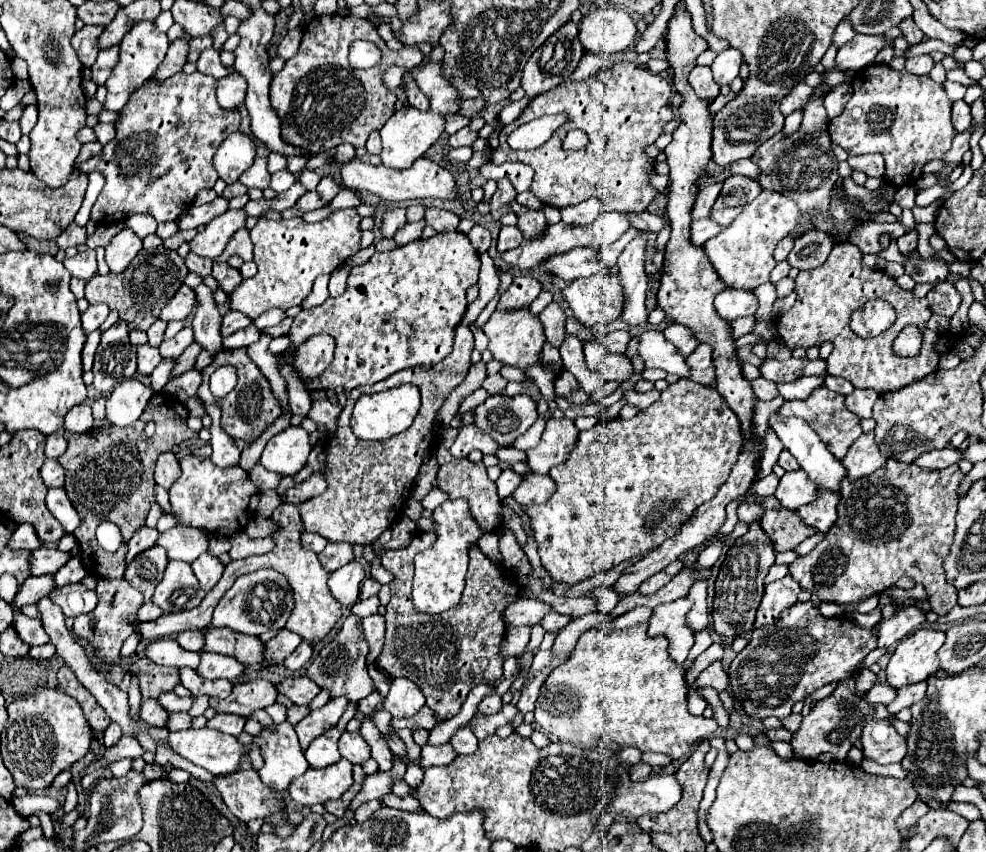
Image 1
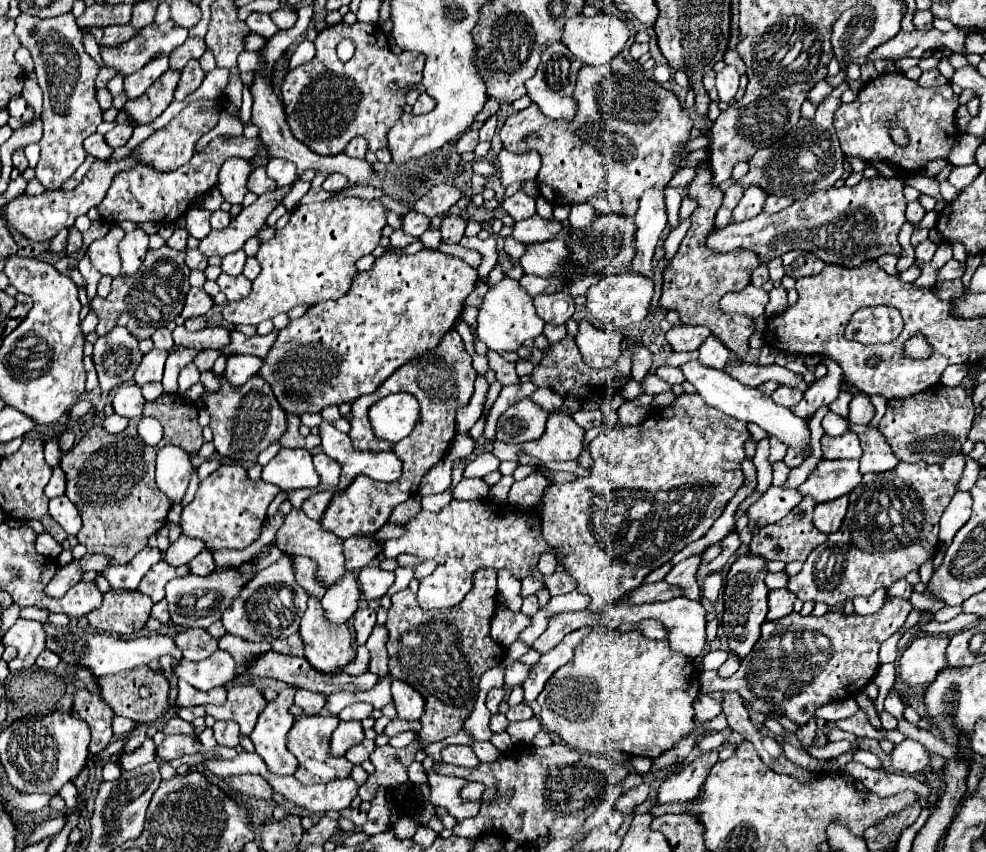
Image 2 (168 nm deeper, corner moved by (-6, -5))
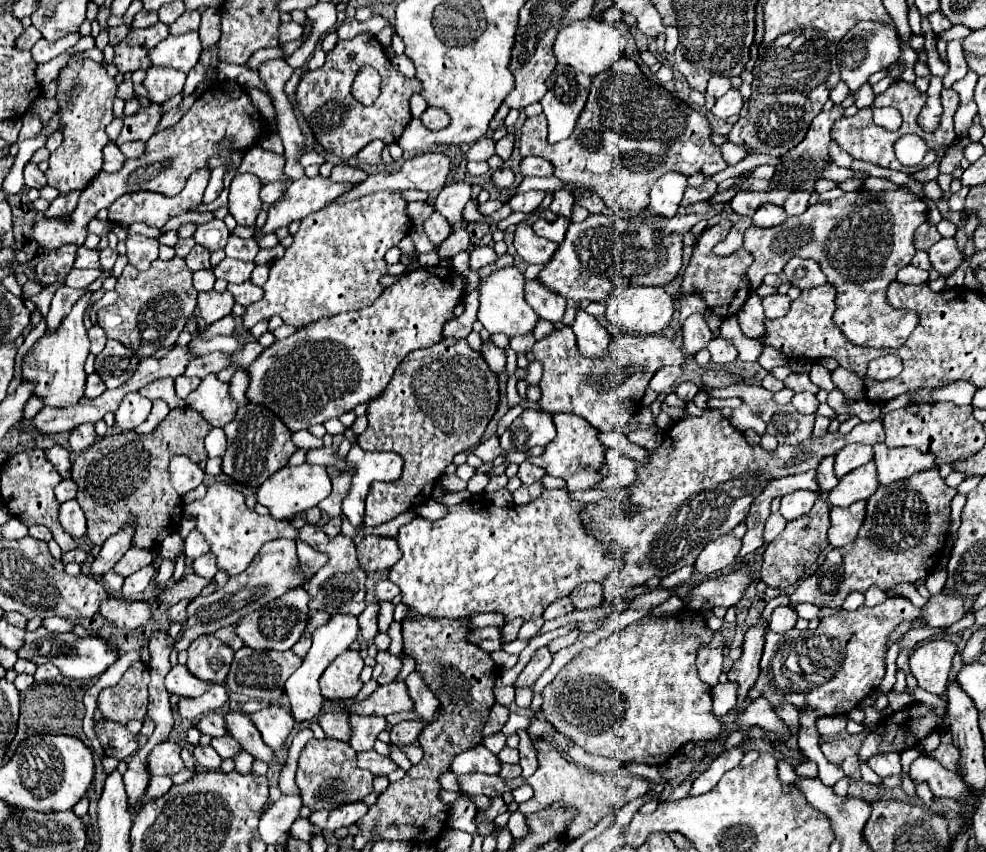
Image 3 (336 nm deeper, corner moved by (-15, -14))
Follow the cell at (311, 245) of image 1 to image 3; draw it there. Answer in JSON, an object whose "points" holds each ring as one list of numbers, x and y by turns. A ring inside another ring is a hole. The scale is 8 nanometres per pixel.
{"points":[[380,191,366,195,358,201,344,203,344,205,326,205,322,211,316,211,302,219,302,225,298,233,294,235,292,245,286,249,284,257,276,259,270,265,270,279,264,283,264,297,262,301,248,305,246,313,242,317,242,327,250,331,256,323,268,321,274,315,280,315,286,325,306,327,312,321,318,321,322,317,336,315,340,311,352,311,362,309,370,305,380,293,382,287,378,279,386,273,386,261,384,253,398,245,400,239,410,229,410,219,404,211,406,201,400,197,400,191]]}

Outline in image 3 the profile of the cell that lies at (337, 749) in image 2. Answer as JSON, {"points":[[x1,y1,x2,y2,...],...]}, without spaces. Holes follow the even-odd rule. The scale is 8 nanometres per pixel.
{"points":[[350,715,350,739,348,745,360,753,370,751,378,733,386,729,386,719,378,715]]}

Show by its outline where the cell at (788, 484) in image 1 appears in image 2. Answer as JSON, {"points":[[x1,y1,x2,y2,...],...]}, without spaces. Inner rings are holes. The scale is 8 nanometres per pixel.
{"points":[[821,460,799,490,817,502,829,502,849,494,859,482,859,460]]}

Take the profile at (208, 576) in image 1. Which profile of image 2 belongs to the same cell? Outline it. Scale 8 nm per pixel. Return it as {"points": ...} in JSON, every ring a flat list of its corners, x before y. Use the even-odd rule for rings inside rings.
{"points":[[201,550,191,562,189,562,189,568,193,574,197,576,207,576,215,570,215,562,213,562,213,556,209,550]]}

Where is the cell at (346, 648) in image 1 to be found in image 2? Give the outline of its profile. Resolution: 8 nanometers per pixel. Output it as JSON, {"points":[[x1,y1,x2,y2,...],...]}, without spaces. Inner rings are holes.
{"points":[[363,608,353,614,353,626,357,632,357,644,365,644,373,626,375,626,375,610,373,608]]}

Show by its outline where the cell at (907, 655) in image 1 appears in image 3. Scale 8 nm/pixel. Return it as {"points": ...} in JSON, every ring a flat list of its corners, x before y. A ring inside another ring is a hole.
{"points":[[936,639,922,643,910,655,910,671,918,679,918,687,928,693,942,695,946,691,954,655,956,645,952,641]]}

